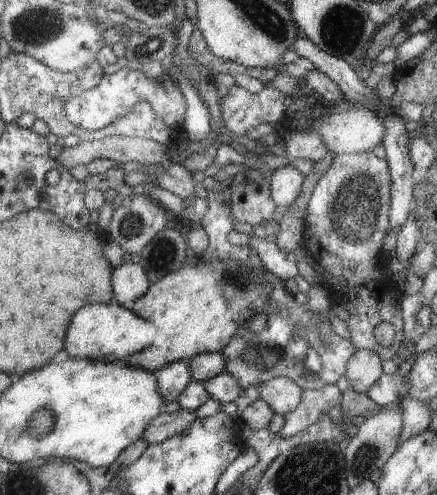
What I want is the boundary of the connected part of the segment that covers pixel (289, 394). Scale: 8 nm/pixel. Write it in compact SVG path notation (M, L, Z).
M273 377L258 384L258 398L283 417L297 406L301 393L302 388L287 377Z

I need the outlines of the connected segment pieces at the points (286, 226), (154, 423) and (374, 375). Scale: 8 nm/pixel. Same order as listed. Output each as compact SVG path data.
M325 154L312 164L309 174L304 176L299 196L284 210L283 216L278 222L279 231L274 240L279 249L293 253L299 244L303 232L303 215L305 207L314 184L321 178L321 175L329 168L334 154Z
M180 408L175 413L161 412L154 416L153 420L149 420L149 424L143 428L143 434L139 436L139 439L147 445L161 442L181 432L195 419L194 410L188 411Z
M356 349L347 360L342 374L349 380L349 388L353 392L364 393L382 375L381 361L375 352Z

